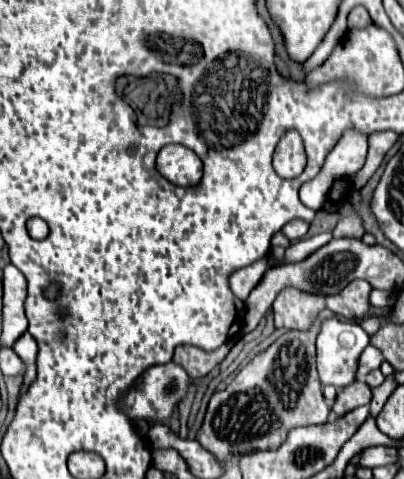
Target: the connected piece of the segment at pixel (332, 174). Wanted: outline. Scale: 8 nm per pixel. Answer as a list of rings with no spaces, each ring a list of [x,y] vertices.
[[[345,130],[345,136],[335,144],[335,148],[325,158],[325,164],[317,178],[305,182],[299,190],[301,200],[303,198],[325,198],[335,178],[349,178],[361,168],[367,156],[367,138],[361,132]]]

